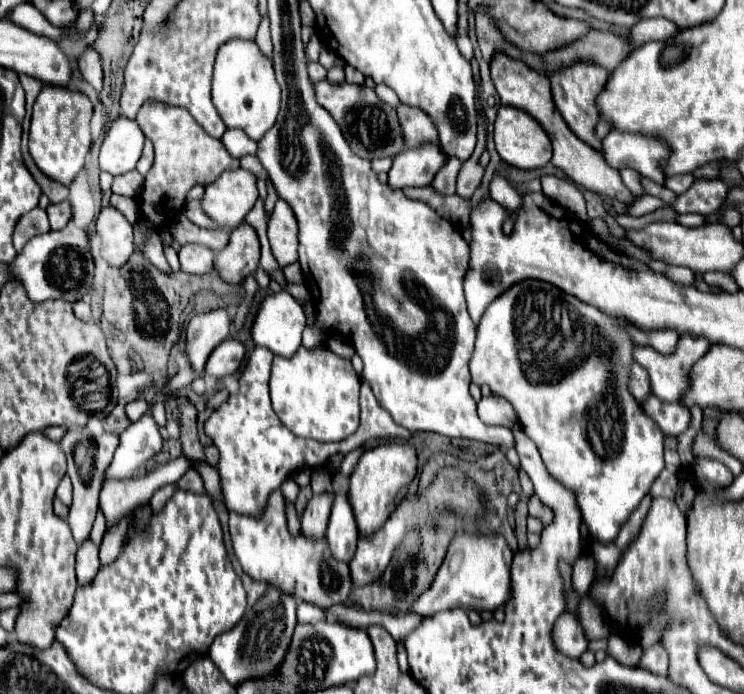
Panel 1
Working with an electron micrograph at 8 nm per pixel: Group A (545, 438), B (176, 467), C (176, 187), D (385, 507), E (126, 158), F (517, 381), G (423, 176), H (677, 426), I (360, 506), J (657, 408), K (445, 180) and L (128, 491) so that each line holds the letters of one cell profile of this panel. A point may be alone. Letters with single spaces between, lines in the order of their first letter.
A F
B L
C
D I
E
G
H J
K

